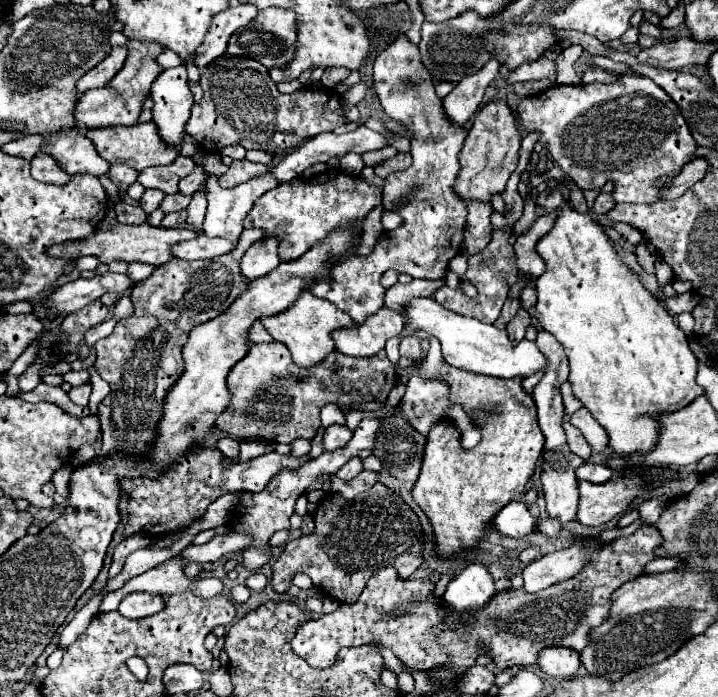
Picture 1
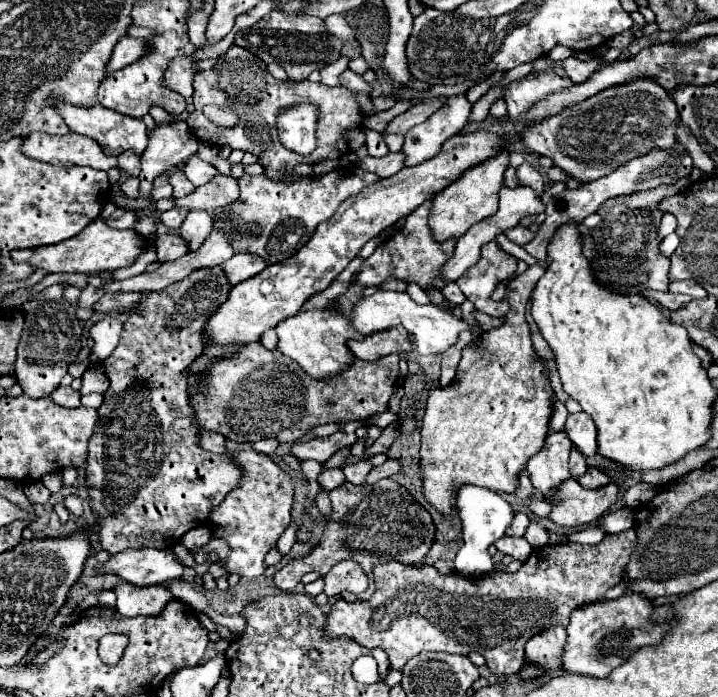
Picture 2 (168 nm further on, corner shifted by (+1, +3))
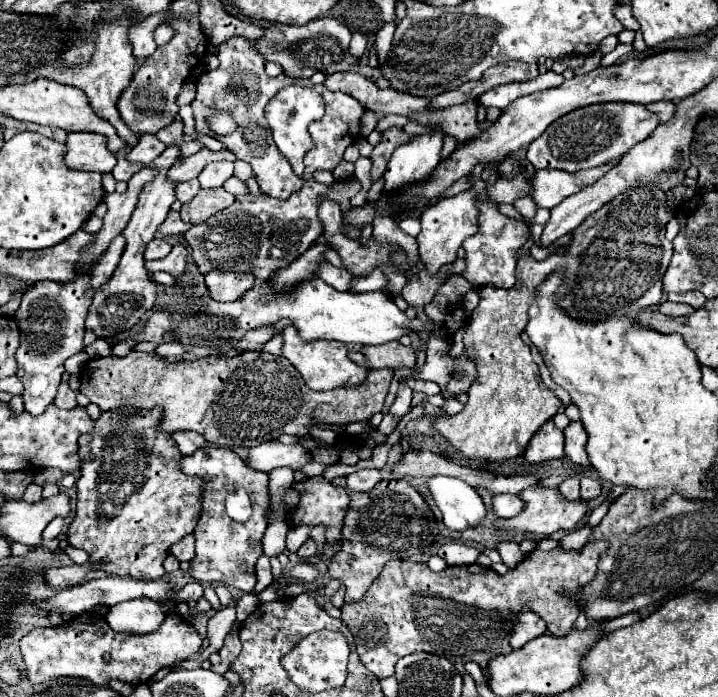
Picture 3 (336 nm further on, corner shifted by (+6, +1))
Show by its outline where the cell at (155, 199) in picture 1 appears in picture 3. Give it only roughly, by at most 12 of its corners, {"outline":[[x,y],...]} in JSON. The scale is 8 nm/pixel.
{"outline":[[202,149],[168,171],[172,181],[190,181],[212,161],[236,161],[228,149]]}

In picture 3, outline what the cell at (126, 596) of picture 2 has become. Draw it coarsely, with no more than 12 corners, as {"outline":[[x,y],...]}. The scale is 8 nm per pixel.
{"outline":[[132,599],[106,615],[112,631],[148,635],[166,615],[158,601]]}

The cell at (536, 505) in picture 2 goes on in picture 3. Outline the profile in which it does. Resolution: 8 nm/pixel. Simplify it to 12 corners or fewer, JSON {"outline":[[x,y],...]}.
{"outline":[[494,495],[492,509],[498,517],[520,513],[518,495]]}

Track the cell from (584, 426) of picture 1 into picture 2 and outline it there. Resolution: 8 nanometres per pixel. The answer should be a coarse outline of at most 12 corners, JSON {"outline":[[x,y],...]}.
{"outline":[[585,411],[569,415],[565,433],[591,457],[597,429]]}

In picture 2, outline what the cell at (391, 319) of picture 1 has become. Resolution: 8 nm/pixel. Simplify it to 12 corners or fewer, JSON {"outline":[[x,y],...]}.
{"outline":[[383,329],[361,341],[347,341],[363,361],[377,361],[413,347],[405,329]]}

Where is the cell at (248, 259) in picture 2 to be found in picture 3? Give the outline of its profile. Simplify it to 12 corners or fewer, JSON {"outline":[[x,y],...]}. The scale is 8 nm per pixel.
{"outline":[[212,271],[214,301],[236,301],[256,279],[250,273]]}

